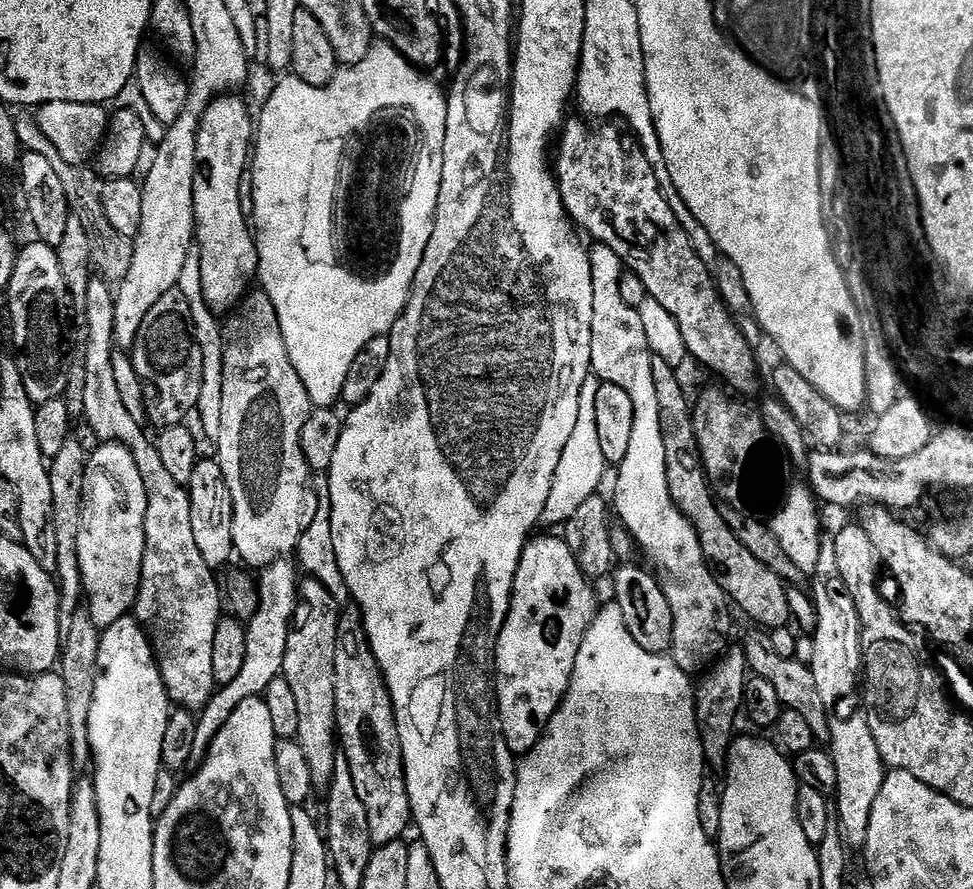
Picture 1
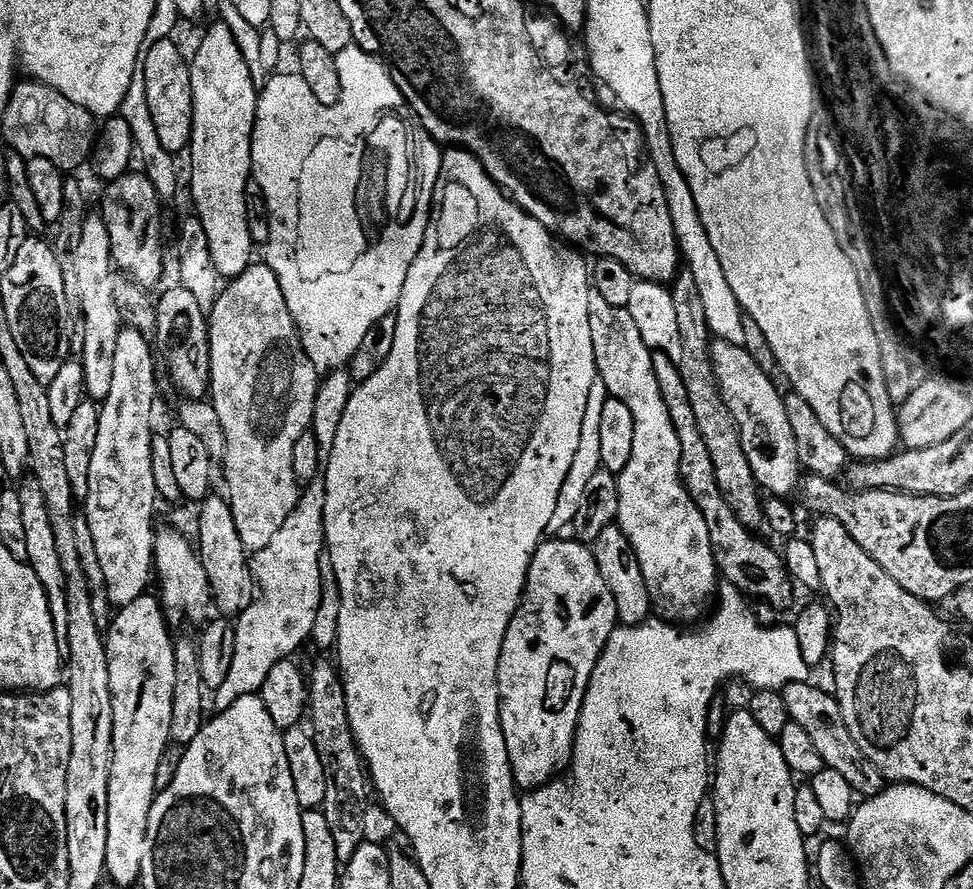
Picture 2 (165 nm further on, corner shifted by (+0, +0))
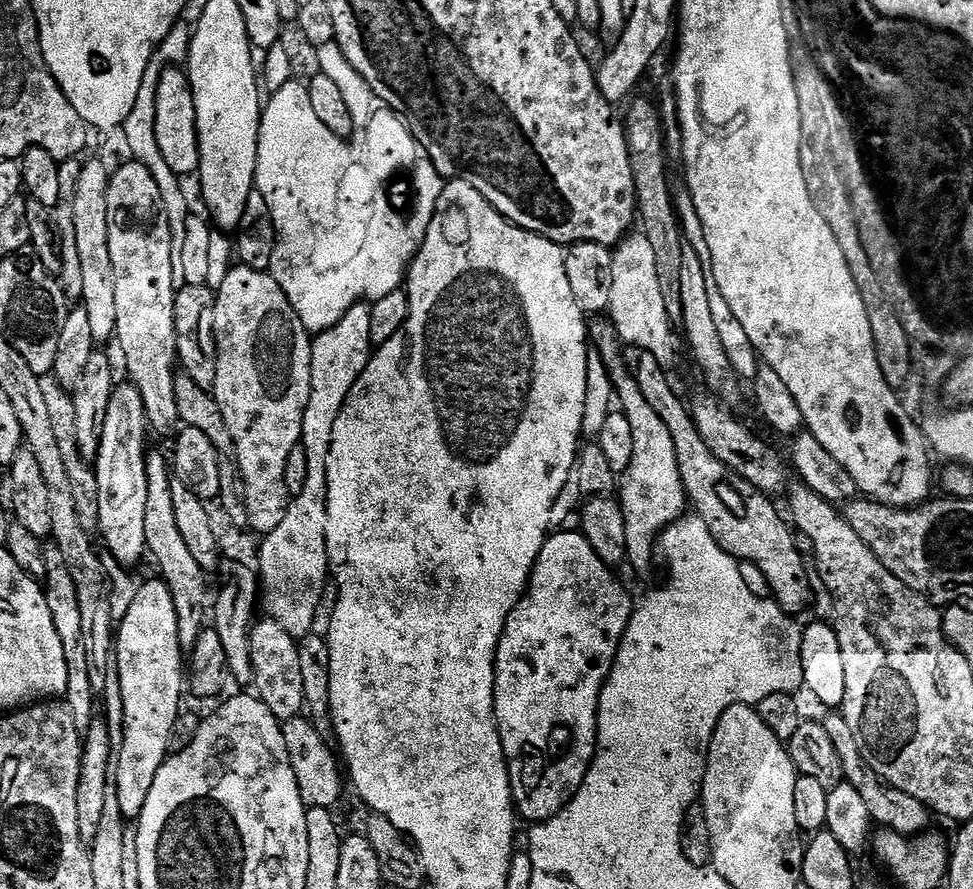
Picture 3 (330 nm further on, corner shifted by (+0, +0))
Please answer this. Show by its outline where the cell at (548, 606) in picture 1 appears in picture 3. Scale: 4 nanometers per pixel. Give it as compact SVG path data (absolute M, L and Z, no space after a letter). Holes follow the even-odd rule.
M579 531L560 532L549 535L544 543L544 549L536 563L536 569L532 572L532 578L528 581L528 591L524 593L524 599L519 606L512 611L512 617L504 628L504 637L500 639L500 645L496 651L496 726L500 729L500 741L504 747L504 757L508 760L508 777L512 783L512 798L514 807L521 817L528 822L549 820L557 816L561 810L575 796L579 788L584 784L592 760L596 757L596 719L600 714L600 691L608 681L612 673L612 666L616 663L616 651L620 648L620 639L624 631L628 629L628 623L634 611L634 600L628 597L628 592L616 581L616 576L609 565L598 558L598 554L590 546L590 542Z

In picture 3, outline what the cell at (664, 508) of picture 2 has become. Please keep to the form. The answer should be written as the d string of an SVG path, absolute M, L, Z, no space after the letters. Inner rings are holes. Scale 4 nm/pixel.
M596 318L590 324L590 344L595 355L608 367L608 376L612 379L615 399L624 407L624 416L628 419L628 432L632 435L632 469L628 477L623 478L618 499L626 518L627 563L638 575L644 576L652 568L652 547L658 544L658 537L665 528L675 524L685 515L688 496L684 493L682 474L678 470L678 454L674 450L674 438L666 430L666 422L654 414L654 406L646 402L640 383L634 379L630 364L624 361L625 345L611 319Z

